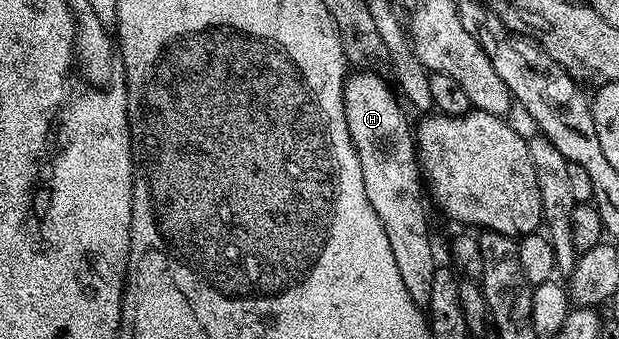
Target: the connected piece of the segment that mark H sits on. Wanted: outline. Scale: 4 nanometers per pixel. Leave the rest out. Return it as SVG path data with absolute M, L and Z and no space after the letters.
M380 72L349 73L344 84L346 126L350 128L358 164L362 164L366 200L370 200L370 208L374 208L378 220L382 220L382 232L386 232L386 240L390 240L390 252L394 252L394 264L398 264L398 273L410 300L424 308L430 300L438 260L432 251L432 234L428 231L428 210L424 207L426 186L422 181L417 141L413 129L408 128L408 118L400 107L402 102L397 91L390 82L389 86Z

